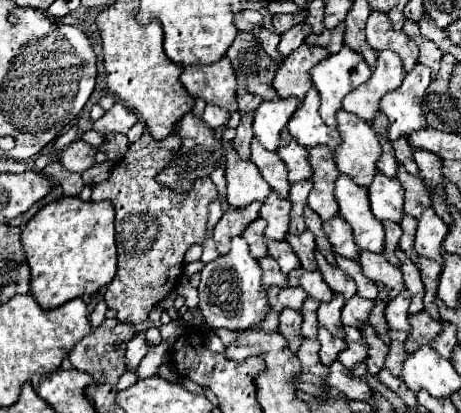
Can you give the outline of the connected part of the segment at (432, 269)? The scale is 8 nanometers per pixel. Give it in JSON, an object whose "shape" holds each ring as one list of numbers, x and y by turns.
{"shape":[[419,257,419,271,421,271,421,281,425,285,425,299,423,299,425,301,425,311,433,319,439,319,437,305,435,305,435,297,437,297,437,281,439,281,441,263,435,263,431,259]]}

